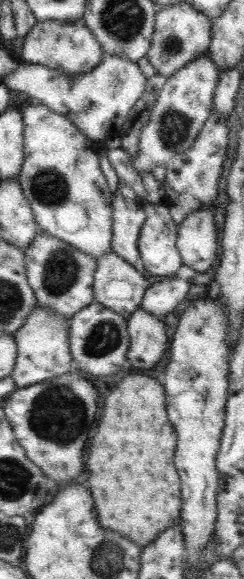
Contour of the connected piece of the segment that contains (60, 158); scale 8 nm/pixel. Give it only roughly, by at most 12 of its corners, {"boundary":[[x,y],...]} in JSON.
{"boundary":[[39,102],[22,115],[16,178],[31,210],[87,206],[75,247],[110,253],[98,142]]}

